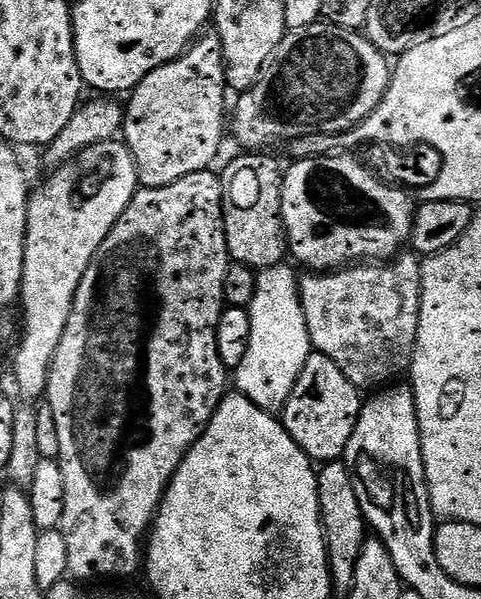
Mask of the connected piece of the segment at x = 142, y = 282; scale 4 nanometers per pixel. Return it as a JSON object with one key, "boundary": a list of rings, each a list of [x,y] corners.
{"boundary":[[[202,169],[193,175],[185,175],[185,179],[177,179],[177,183],[156,189],[140,188],[135,192],[129,207],[125,207],[121,219],[117,219],[105,243],[101,243],[77,287],[77,295],[69,311],[69,323],[65,323],[61,343],[57,343],[57,351],[53,355],[45,394],[45,403],[53,411],[53,423],[57,423],[57,439],[61,443],[57,460],[61,475],[65,475],[65,511],[58,530],[69,551],[68,574],[76,582],[87,583],[83,581],[95,581],[98,577],[131,577],[138,569],[140,572],[145,561],[145,538],[159,511],[163,492],[187,452],[194,447],[197,439],[201,439],[205,427],[209,427],[217,407],[229,392],[229,371],[221,363],[221,355],[217,355],[217,323],[225,308],[223,288],[228,264],[223,222],[223,179],[218,172]]]}

